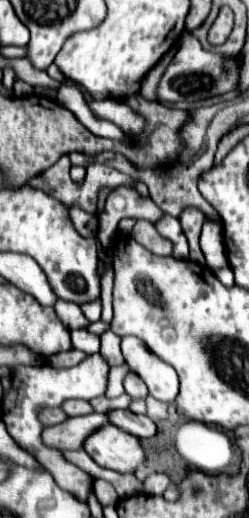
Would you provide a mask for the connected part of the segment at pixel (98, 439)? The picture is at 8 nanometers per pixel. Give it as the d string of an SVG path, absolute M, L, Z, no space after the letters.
M115 425L97 433L99 435L91 435L85 441L85 451L97 465L117 473L135 473L137 467L147 461L147 453L137 437Z

